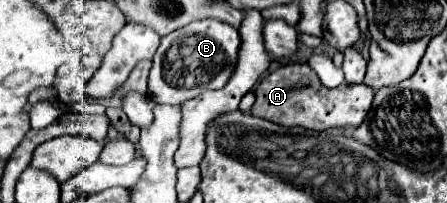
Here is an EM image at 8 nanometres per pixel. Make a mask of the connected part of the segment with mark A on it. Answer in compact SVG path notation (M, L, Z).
M293 63L293 65L283 65L273 73L269 73L267 77L263 77L263 81L255 89L255 97L257 99L249 113L277 125L285 125L285 127L301 125L315 131L323 131L331 127L353 129L361 125L361 121L365 119L373 101L373 89L369 89L363 83L361 85L343 83L335 89L329 89L319 81L319 77L313 73L309 65Z

